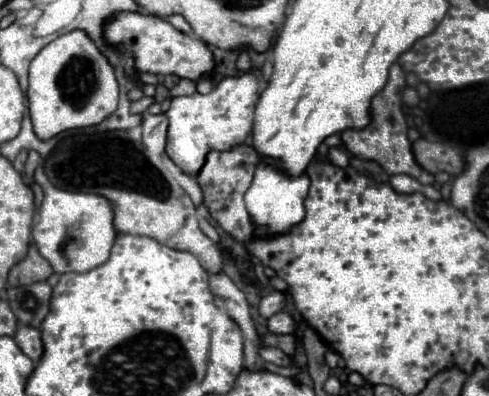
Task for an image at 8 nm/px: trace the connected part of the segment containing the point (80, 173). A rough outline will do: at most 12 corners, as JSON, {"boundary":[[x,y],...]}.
{"boundary":[[131,132],[65,136],[43,166],[57,188],[113,204],[119,234],[223,256],[191,198]]}

